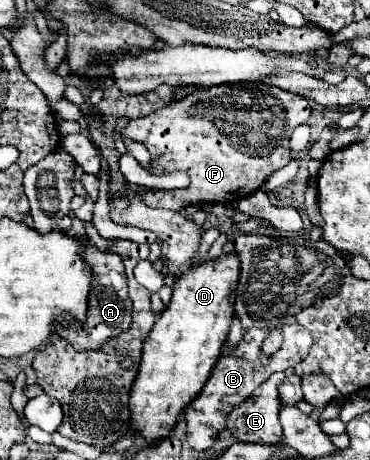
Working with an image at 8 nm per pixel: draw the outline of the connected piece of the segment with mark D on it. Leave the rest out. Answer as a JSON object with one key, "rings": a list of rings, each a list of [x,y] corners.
{"rings":[[[229,252],[227,256],[221,256],[217,260],[207,260],[199,264],[191,264],[175,282],[173,296],[169,306],[161,312],[161,318],[151,328],[145,344],[143,344],[143,360],[139,366],[139,374],[131,388],[129,408],[131,408],[131,422],[133,428],[139,430],[149,442],[157,442],[165,438],[171,428],[175,426],[177,418],[181,416],[185,404],[201,392],[205,380],[209,378],[209,372],[213,370],[213,364],[217,362],[221,348],[227,340],[229,328],[233,324],[233,304],[235,304],[235,290],[237,280],[241,272],[241,260],[235,252]]]}

